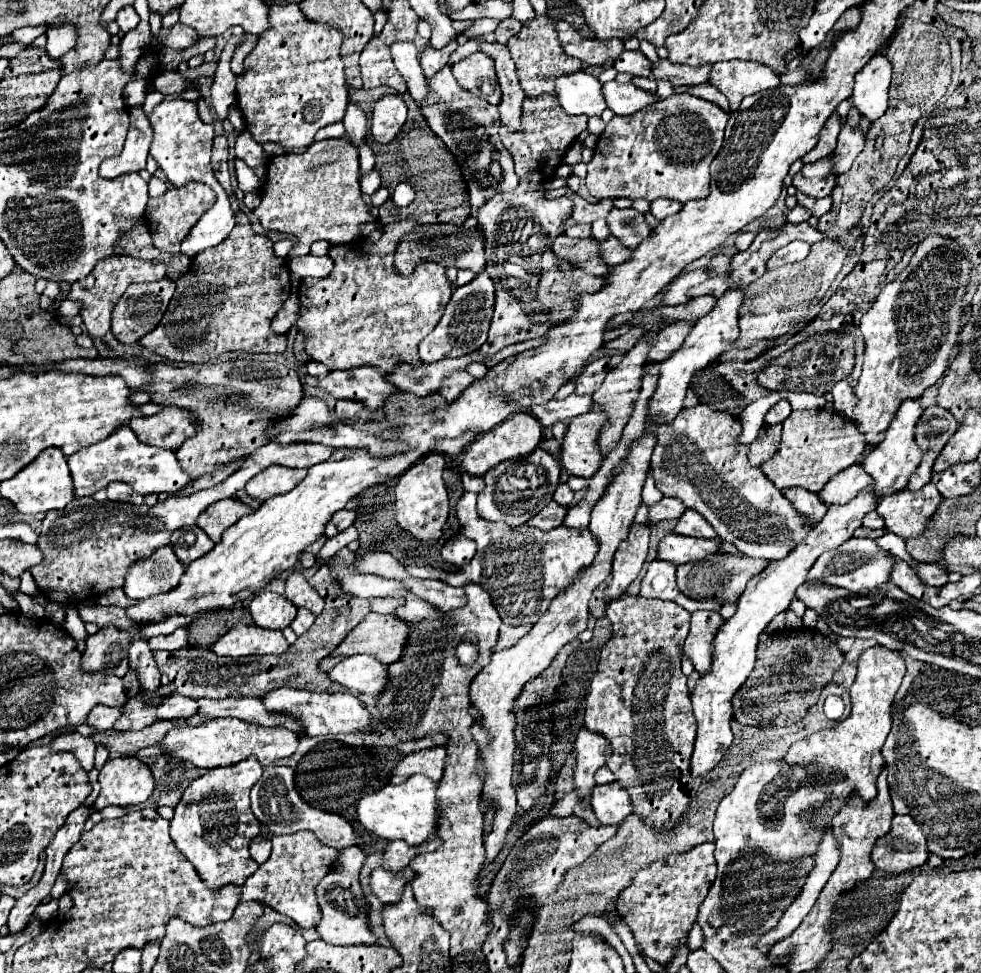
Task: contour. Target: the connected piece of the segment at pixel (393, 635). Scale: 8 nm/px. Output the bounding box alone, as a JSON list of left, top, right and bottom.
[319,612,409,672]

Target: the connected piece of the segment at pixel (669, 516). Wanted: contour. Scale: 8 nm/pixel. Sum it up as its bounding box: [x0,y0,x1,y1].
[649,498,685,522]

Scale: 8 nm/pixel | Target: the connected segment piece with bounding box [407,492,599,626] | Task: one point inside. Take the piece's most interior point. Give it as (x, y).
(523, 569)

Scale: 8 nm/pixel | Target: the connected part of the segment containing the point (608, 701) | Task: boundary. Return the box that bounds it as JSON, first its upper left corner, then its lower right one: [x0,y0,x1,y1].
[585,594,701,832]

